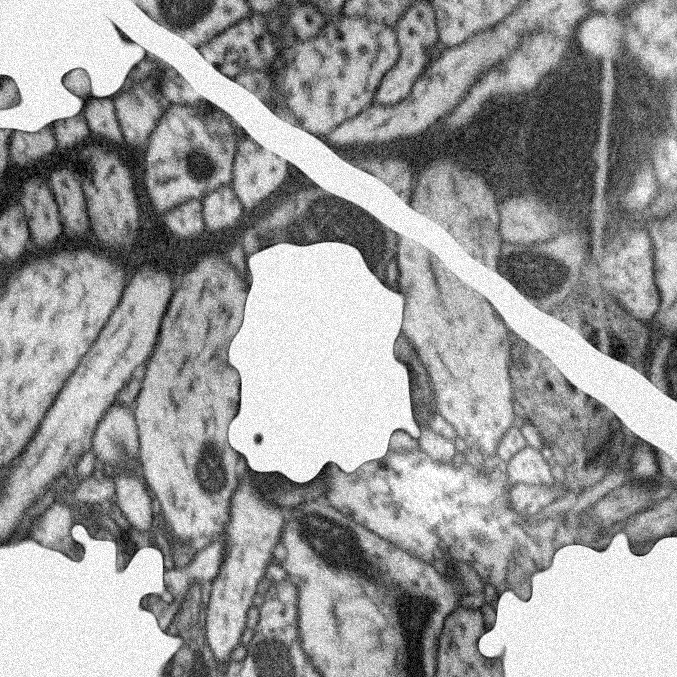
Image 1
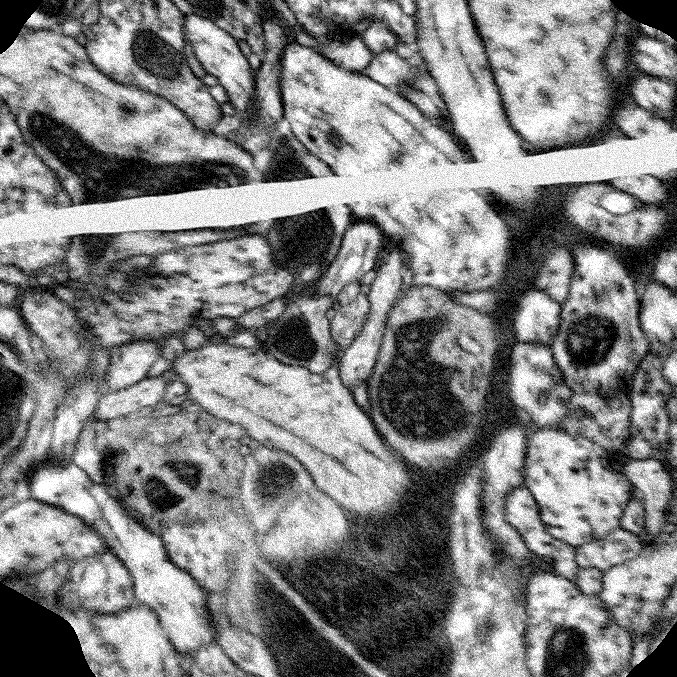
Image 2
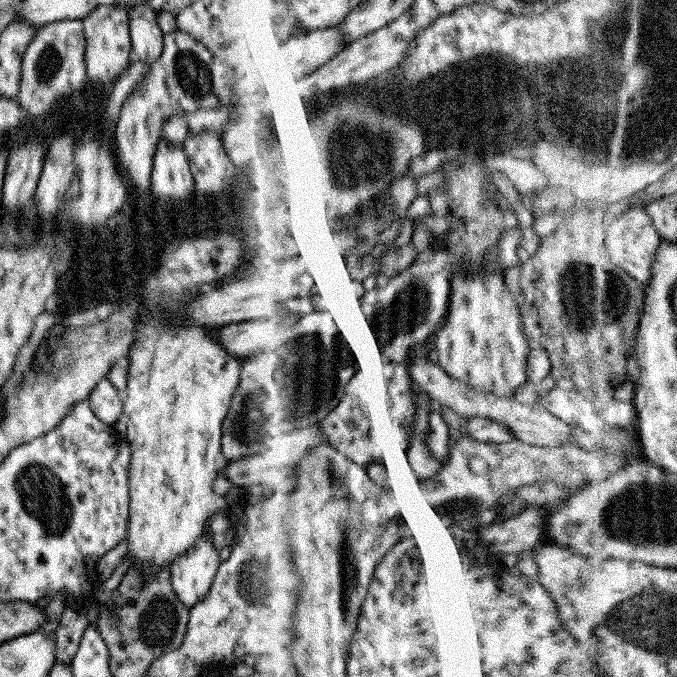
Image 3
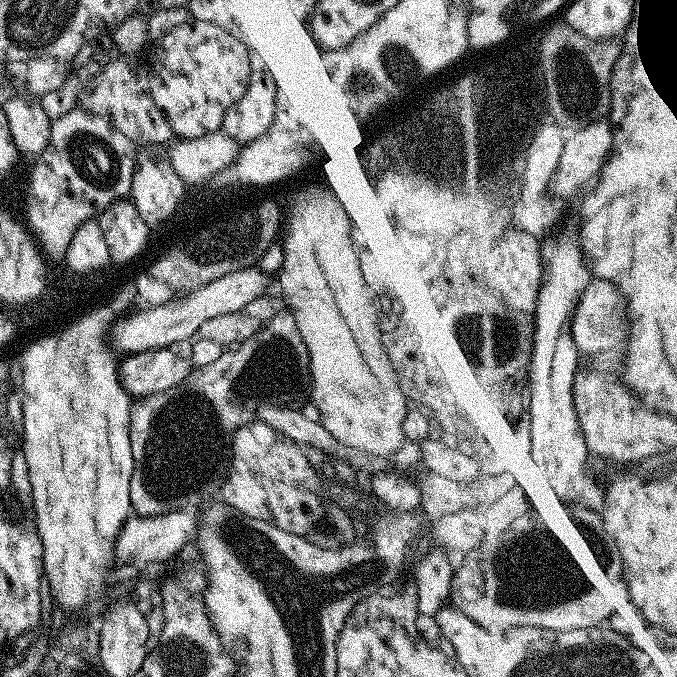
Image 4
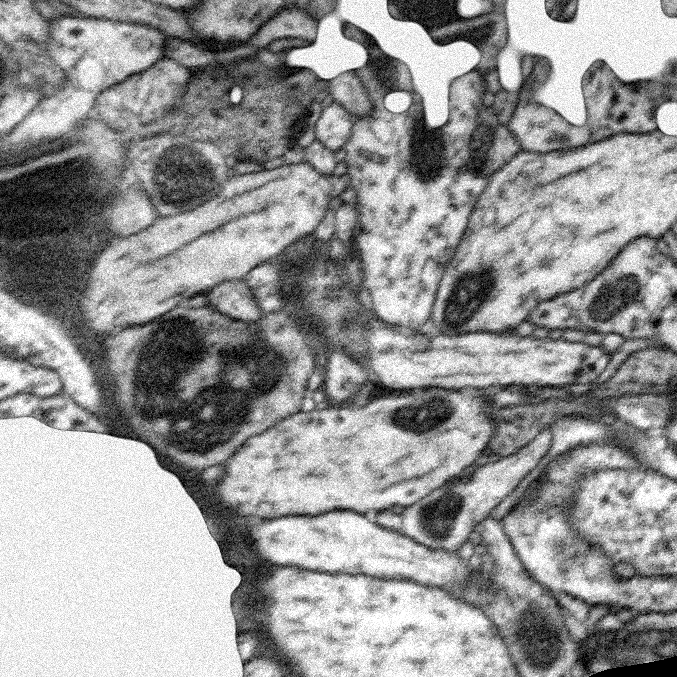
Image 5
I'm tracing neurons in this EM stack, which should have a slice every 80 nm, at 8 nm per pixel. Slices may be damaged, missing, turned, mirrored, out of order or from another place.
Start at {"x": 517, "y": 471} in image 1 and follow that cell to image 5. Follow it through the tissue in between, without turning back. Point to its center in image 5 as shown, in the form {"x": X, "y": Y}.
{"x": 332, "y": 129}

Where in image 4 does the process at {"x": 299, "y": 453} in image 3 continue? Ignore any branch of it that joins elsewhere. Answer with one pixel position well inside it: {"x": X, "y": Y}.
{"x": 140, "y": 540}

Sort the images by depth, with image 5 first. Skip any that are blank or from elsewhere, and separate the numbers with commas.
5, 1, 2, 4, 3

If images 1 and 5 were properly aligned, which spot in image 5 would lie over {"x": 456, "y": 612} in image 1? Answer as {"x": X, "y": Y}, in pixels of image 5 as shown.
{"x": 511, "y": 143}

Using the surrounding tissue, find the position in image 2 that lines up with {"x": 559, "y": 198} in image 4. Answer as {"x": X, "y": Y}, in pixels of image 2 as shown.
{"x": 204, "y": 621}

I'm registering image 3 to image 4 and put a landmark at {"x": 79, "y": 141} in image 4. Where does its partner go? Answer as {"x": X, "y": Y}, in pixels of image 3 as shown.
{"x": 184, "y": 56}

